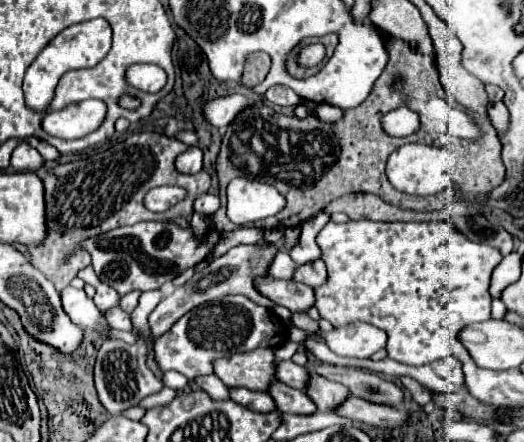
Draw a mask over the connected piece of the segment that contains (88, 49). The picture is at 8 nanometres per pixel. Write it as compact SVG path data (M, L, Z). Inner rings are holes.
M103 18L89 20L83 24L75 24L73 28L65 28L57 38L53 38L47 48L35 58L35 62L29 66L25 80L23 80L23 92L25 92L25 104L31 110L45 112L49 102L53 100L55 87L61 76L73 69L90 68L101 61L109 52L112 44L112 29Z

